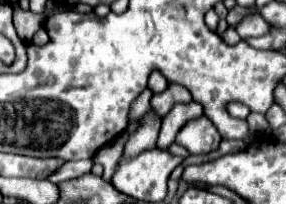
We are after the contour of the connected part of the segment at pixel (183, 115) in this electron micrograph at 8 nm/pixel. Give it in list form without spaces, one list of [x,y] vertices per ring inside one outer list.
[[[190,101],[187,104],[177,103],[171,108],[171,112],[163,118],[163,126],[161,126],[161,136],[159,136],[159,142],[157,142],[157,148],[165,150],[171,142],[173,142],[173,136],[177,134],[177,130],[191,118],[202,115],[202,106],[195,101]]]

